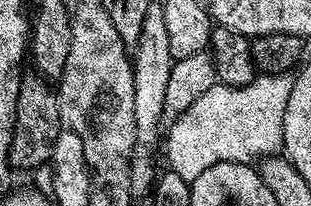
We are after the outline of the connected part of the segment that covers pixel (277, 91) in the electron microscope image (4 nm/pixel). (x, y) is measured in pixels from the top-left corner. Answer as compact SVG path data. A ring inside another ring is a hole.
M261 74L245 86L215 85L204 92L186 111L178 115L168 127L163 142L165 154L169 157L168 169L192 184L204 170L220 162L245 162L273 156L283 146L283 112L287 112L287 100L291 96L294 79L289 74Z

